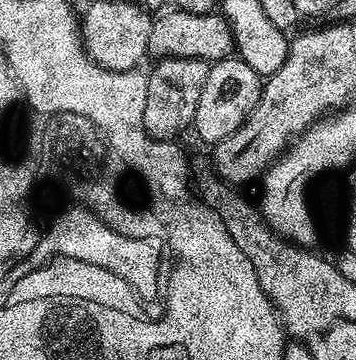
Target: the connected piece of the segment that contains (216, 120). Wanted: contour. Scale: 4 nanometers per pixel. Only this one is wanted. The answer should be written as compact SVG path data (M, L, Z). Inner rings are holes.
M231 57L221 59L219 63L210 64L208 81L204 81L204 90L200 92L200 105L196 105L196 117L192 124L195 131L207 145L224 141L224 137L232 137L240 125L256 109L262 96L263 76L252 69L243 59Z

